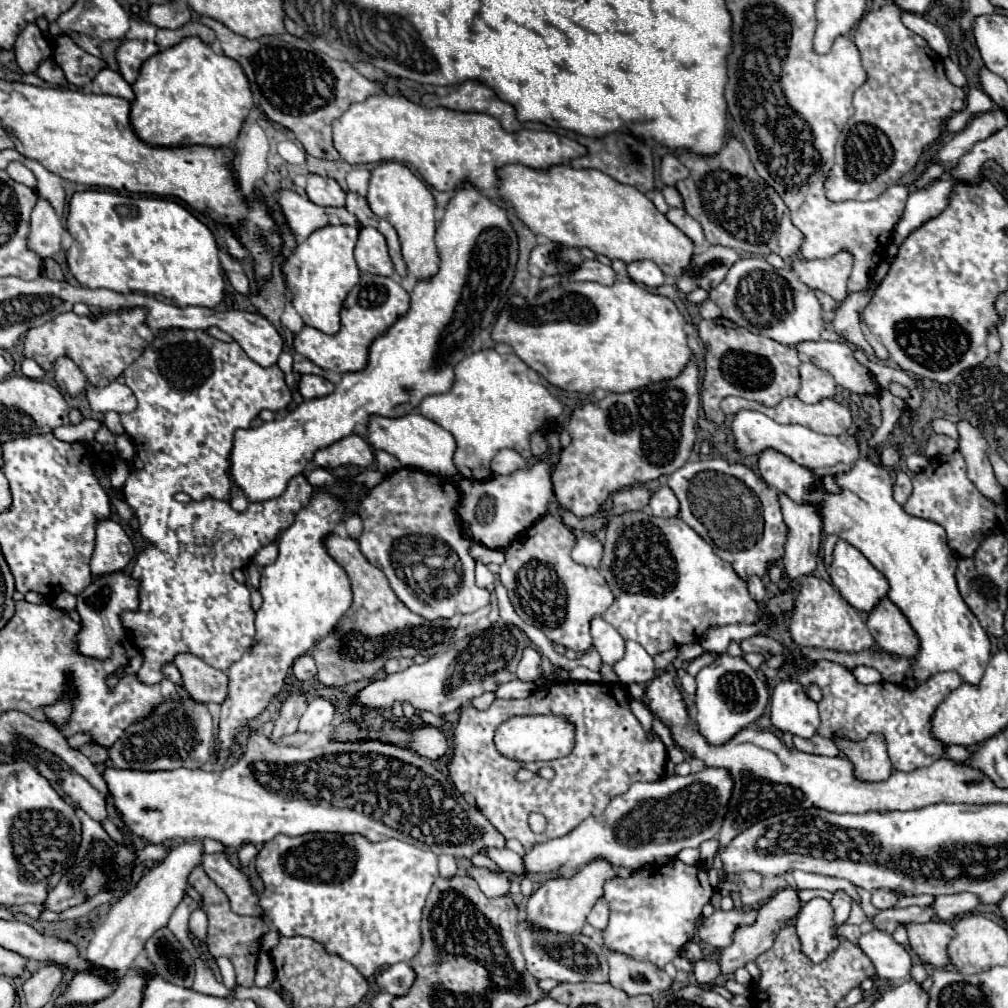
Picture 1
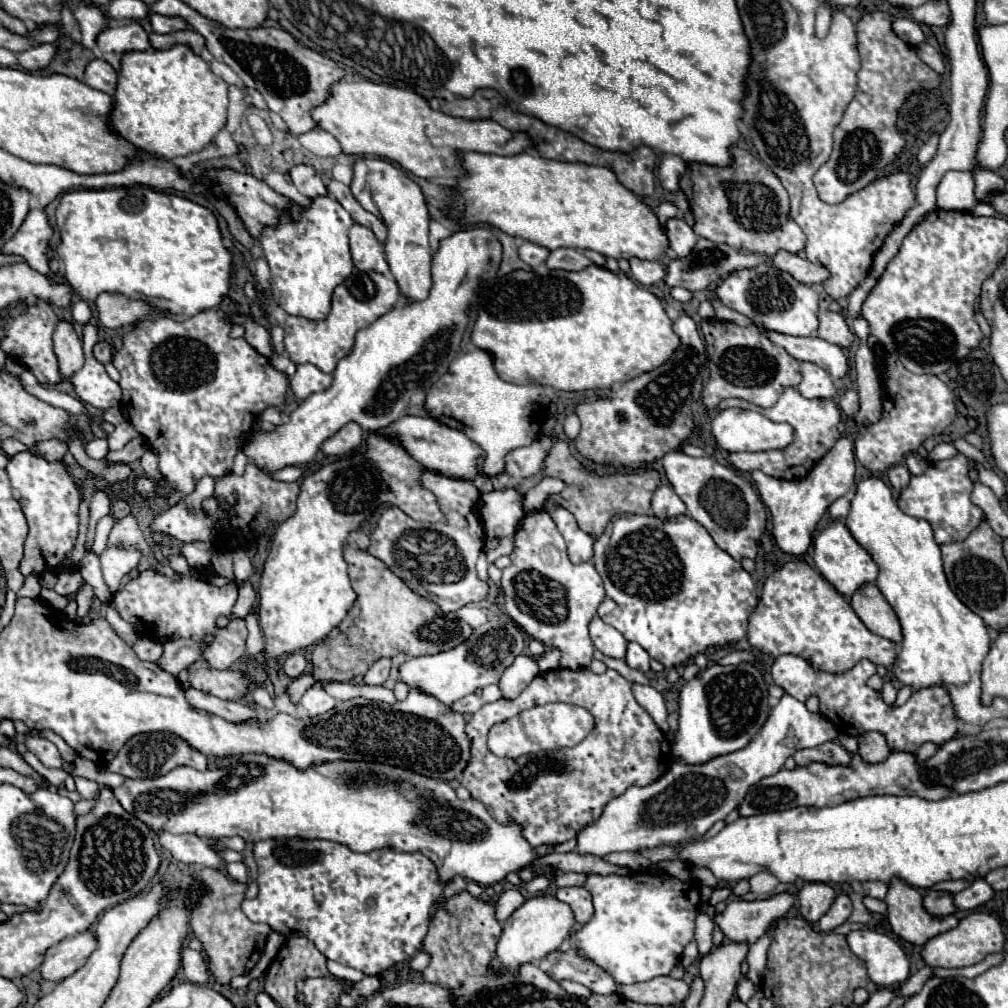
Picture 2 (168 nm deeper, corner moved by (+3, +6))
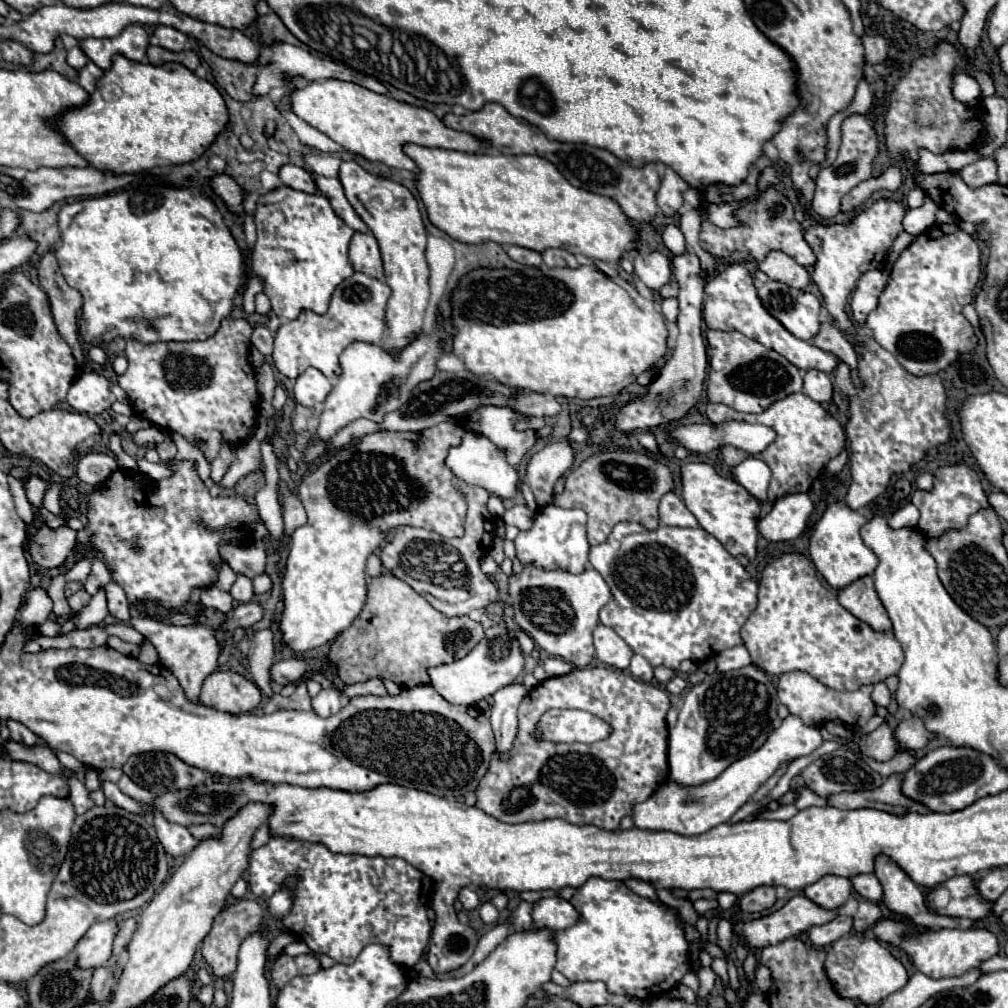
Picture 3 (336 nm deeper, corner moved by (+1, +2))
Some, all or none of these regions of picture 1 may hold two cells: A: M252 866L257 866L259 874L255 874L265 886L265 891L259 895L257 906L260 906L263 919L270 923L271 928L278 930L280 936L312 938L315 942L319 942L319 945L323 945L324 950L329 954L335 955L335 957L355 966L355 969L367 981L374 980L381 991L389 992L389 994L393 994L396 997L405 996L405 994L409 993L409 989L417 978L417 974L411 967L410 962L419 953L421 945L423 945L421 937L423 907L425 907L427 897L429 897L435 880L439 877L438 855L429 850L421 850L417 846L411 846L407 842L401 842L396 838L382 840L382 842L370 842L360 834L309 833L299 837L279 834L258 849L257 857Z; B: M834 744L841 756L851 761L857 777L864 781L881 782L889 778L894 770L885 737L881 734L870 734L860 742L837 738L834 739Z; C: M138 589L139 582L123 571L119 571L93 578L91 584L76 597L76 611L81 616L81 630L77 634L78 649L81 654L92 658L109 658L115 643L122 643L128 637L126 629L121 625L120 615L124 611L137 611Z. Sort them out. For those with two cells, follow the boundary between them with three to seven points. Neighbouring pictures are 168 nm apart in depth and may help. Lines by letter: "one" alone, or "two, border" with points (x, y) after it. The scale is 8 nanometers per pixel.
A: two, border (409, 963), (398, 962), (387, 965), (374, 979)
B: one
C: one

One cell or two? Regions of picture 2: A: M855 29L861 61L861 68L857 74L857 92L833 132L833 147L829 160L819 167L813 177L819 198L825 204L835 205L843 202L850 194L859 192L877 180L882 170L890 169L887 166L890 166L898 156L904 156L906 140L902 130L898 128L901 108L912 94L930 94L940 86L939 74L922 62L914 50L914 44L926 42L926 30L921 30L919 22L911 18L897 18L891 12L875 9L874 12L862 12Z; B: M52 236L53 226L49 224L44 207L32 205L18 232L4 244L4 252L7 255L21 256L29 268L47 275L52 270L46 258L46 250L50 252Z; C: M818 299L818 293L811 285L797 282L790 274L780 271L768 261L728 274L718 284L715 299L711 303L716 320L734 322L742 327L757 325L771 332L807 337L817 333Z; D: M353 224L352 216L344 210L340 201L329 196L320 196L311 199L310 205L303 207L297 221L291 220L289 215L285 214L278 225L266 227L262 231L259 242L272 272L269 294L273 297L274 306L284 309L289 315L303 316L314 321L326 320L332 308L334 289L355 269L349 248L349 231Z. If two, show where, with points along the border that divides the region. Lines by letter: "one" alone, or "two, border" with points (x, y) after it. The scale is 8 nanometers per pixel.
A: two, border (896, 17), (893, 20), (892, 28), (912, 45)
B: one
C: two, border (715, 299), (745, 315), (754, 324)
D: one

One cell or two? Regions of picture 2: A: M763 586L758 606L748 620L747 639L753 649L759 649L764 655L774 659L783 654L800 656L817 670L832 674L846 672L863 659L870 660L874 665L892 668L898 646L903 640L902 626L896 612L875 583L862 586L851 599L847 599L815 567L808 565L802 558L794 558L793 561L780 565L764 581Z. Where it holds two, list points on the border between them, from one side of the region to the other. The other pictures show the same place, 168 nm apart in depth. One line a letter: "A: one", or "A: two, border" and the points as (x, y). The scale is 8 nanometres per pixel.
A: two, border (849, 599), (851, 608), (857, 617), (871, 631), (889, 639), (897, 646)

